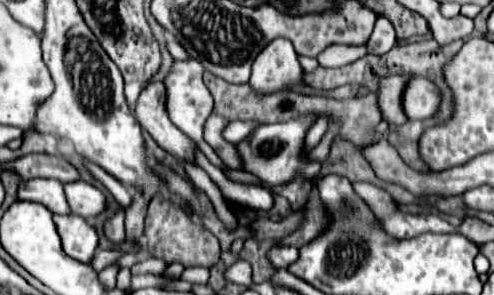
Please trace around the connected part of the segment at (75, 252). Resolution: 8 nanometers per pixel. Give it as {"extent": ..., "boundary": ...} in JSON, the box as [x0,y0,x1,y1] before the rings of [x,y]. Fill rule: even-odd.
{"extent":[53,214,99,264],"boundary":[[[55,214],[53,220],[57,222],[57,232],[61,234],[63,250],[71,258],[91,264],[97,244],[99,244],[99,236],[95,228],[87,224],[81,216],[75,216],[75,214],[67,214],[67,216]]]}

